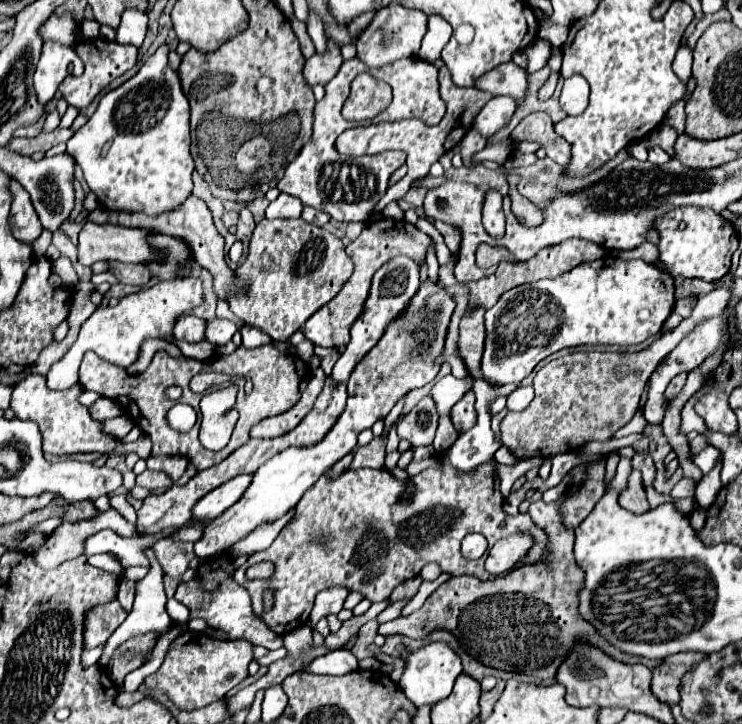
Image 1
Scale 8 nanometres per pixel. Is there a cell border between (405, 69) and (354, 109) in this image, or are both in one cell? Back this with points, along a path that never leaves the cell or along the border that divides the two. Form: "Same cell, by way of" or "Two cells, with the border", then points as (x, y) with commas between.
Two cells, with the border (367, 123), (368, 120), (384, 113), (393, 100), (391, 85), (386, 81), (373, 77), (368, 72)

